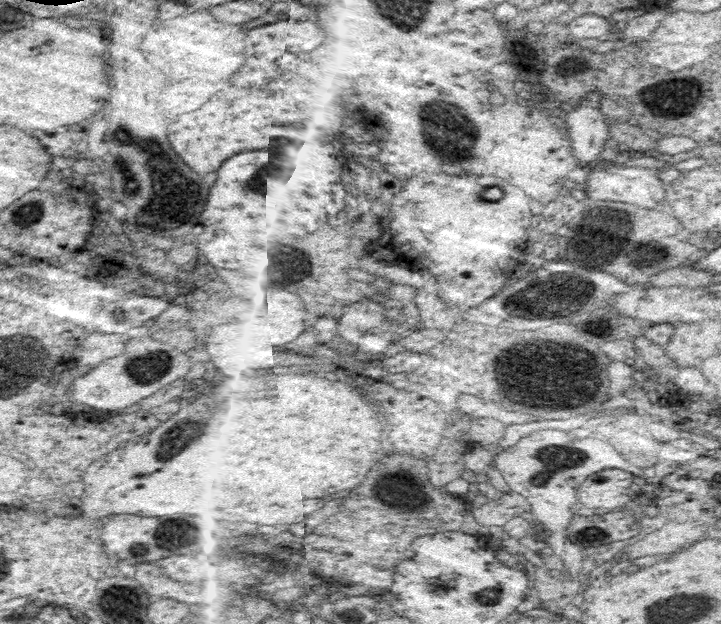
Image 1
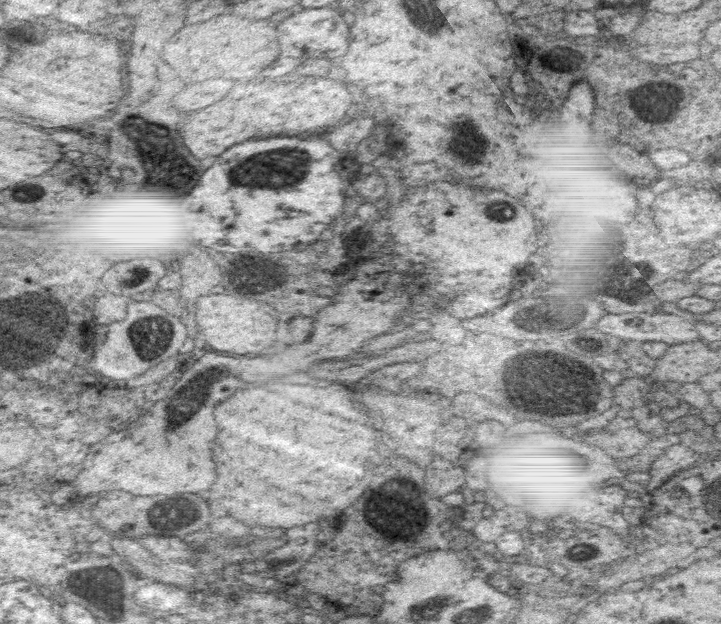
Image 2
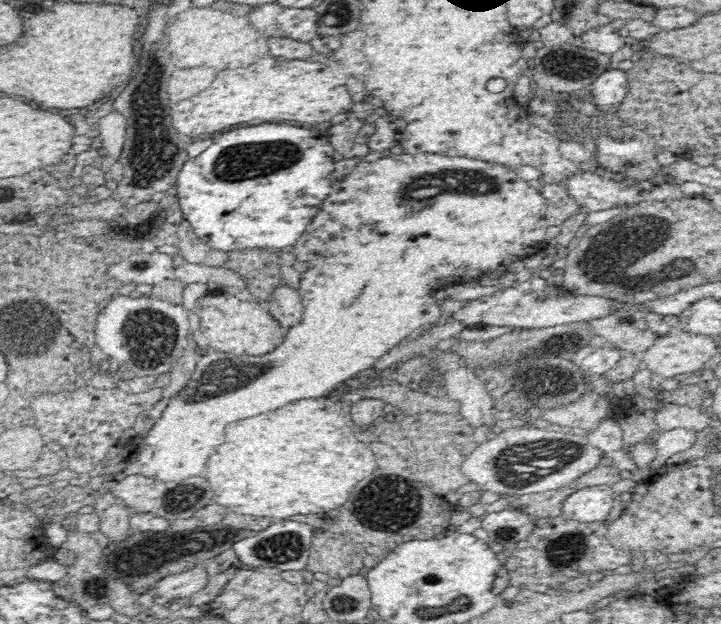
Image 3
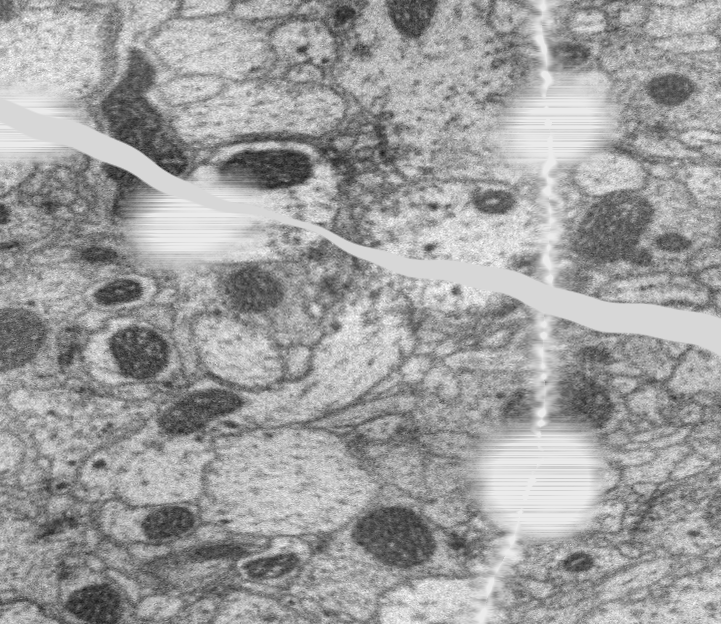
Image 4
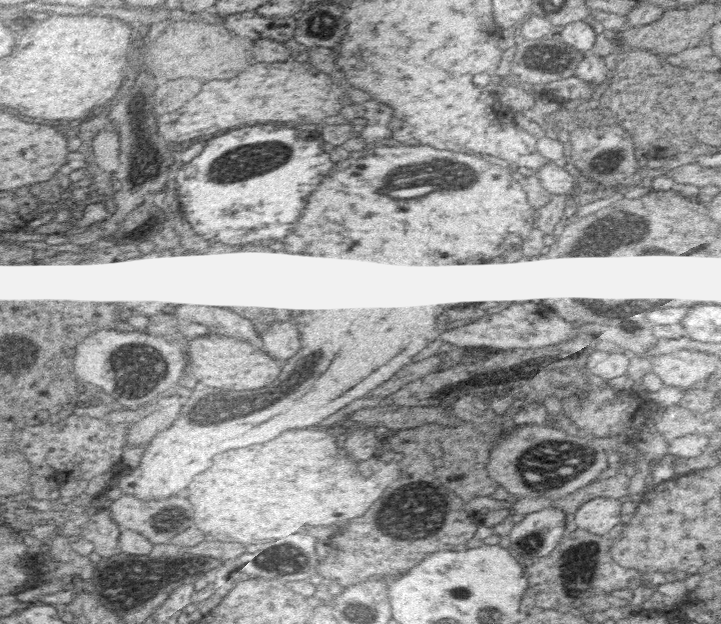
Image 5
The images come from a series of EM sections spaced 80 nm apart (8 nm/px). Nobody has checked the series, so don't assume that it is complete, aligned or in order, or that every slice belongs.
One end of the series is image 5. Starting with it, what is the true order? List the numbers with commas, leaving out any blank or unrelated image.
5, 3, 4, 2, 1

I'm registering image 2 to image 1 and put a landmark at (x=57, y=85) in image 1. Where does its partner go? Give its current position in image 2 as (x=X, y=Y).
(x=67, y=94)

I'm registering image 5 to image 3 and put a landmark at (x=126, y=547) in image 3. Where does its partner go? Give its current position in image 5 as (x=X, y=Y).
(x=120, y=575)

